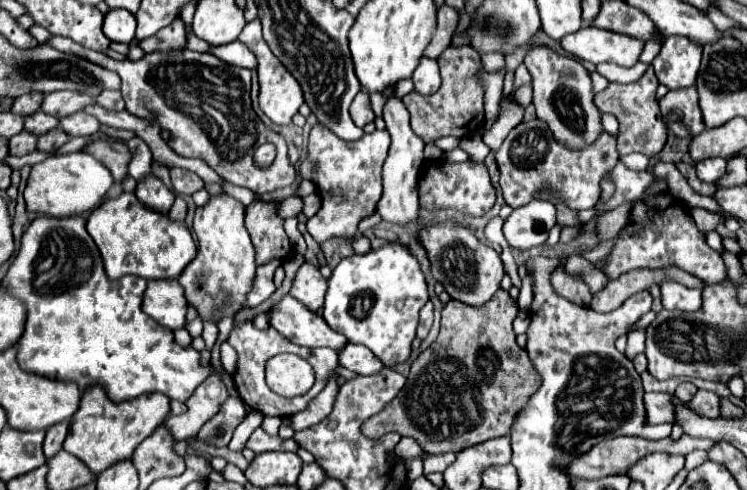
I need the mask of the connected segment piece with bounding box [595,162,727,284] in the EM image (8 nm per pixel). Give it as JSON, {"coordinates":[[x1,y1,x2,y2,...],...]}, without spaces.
{"coordinates":[[619,162,609,172,609,180,613,182,615,192,609,200,597,202,595,206,597,214,611,212,621,204,629,204,631,208,627,224,619,230,615,238,613,250,603,258,605,260,603,272,607,278,617,278,619,274,625,274,635,268,665,268,665,266,679,266,681,270,701,278,705,284,717,284,727,276,723,258,705,242,705,234,697,230,687,204,677,200,669,192,647,194,647,190,655,184,655,176,651,172,647,170,635,172]]}

